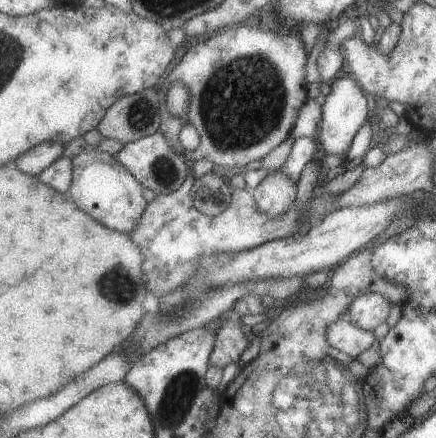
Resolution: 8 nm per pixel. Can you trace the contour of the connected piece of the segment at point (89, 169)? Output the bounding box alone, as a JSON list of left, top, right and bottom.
[70,146,148,234]

